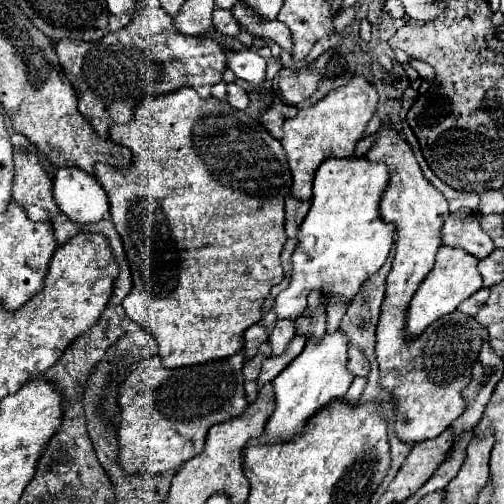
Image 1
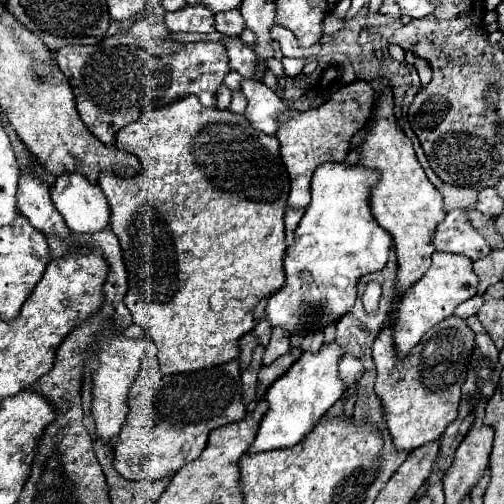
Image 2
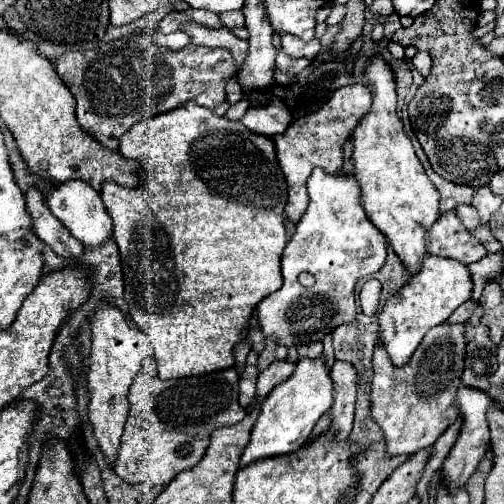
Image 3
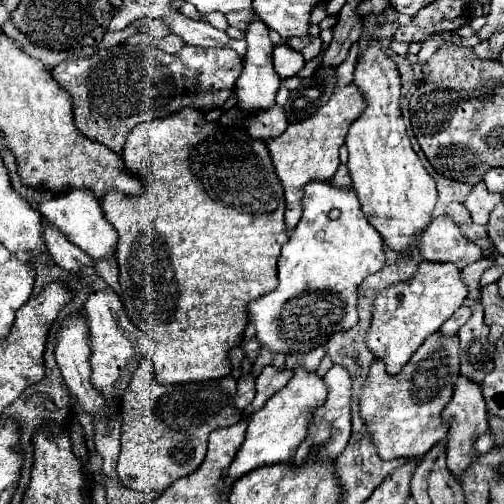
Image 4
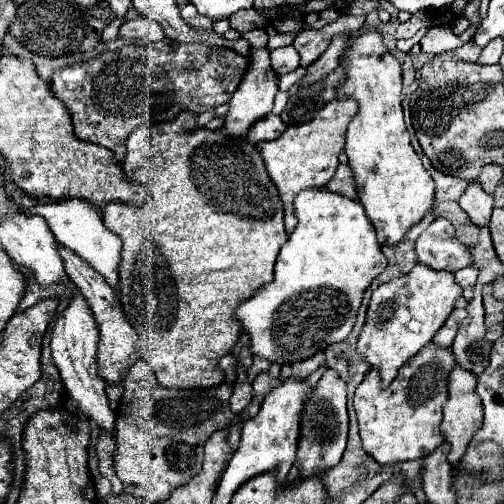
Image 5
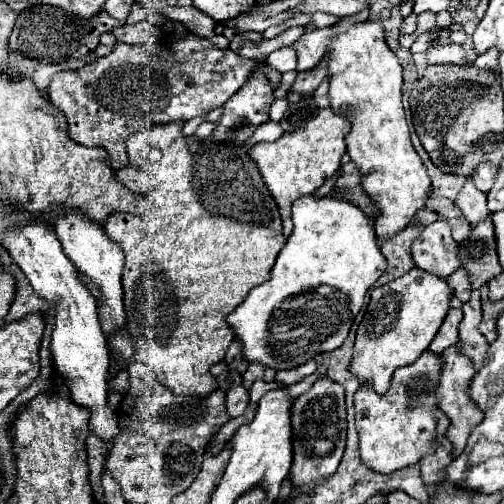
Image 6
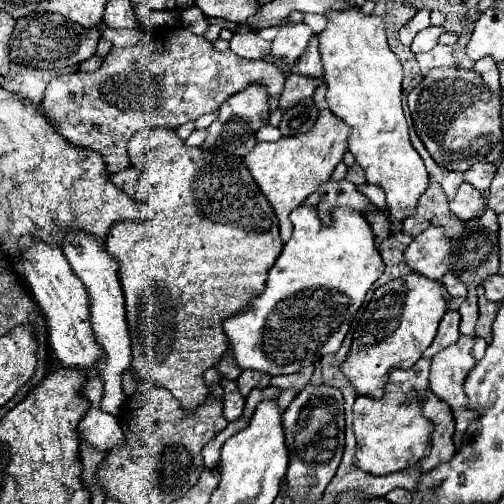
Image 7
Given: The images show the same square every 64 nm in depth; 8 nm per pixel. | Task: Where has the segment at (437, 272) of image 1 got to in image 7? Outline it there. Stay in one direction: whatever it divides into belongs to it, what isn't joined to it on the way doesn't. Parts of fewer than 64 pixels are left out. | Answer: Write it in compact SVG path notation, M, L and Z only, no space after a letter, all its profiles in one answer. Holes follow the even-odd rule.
M414 272L374 290L372 300L358 322L360 328L354 330L348 358L340 366L340 372L352 384L356 396L382 398L388 374L396 368L408 370L422 358L422 352L432 344L438 322L446 312L442 292L440 282Z

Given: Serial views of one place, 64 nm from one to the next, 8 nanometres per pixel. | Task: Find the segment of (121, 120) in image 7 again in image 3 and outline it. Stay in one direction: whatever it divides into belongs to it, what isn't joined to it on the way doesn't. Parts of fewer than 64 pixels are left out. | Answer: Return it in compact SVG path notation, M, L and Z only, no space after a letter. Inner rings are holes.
M146 36L124 38L108 44L100 44L90 52L70 52L56 60L56 72L76 98L76 118L82 130L110 150L118 150L120 136L126 134L136 122L152 118L156 114L170 112L190 100L214 110L226 100L226 82L238 74L236 60L226 48L206 48L188 44L186 48L172 52L156 46Z

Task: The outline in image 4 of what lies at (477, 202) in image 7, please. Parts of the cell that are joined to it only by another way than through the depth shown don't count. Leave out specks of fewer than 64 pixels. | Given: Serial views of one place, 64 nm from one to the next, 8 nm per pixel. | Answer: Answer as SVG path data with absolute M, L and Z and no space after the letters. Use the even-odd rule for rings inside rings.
M480 182L480 184L476 184L472 188L472 192L468 194L468 198L464 200L464 206L468 208L468 212L470 212L470 216L472 216L472 220L476 224L488 224L490 212L500 202L502 202L502 196L488 192L486 186L484 186L484 182Z

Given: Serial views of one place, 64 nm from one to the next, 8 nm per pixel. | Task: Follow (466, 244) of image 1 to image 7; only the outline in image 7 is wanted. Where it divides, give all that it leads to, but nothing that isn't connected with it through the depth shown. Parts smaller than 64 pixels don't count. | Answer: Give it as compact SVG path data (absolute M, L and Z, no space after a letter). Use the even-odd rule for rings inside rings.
M428 228L418 234L404 250L404 262L412 272L440 280L448 272L450 240L442 228Z

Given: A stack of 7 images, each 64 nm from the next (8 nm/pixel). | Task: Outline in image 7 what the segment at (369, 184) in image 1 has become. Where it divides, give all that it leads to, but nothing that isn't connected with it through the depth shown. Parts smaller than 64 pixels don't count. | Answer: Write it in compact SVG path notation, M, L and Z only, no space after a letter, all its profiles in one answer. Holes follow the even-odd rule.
M298 206L290 214L290 222L294 226L292 238L284 244L276 264L268 270L266 290L250 304L252 308L248 308L248 312L224 320L222 328L228 338L228 348L242 370L256 370L270 376L294 374L340 348L346 332L350 330L350 320L354 320L354 314L362 306L370 286L382 276L384 262L376 250L372 228L364 216L348 208L338 208L332 212L332 218L332 226L322 226L316 208Z

